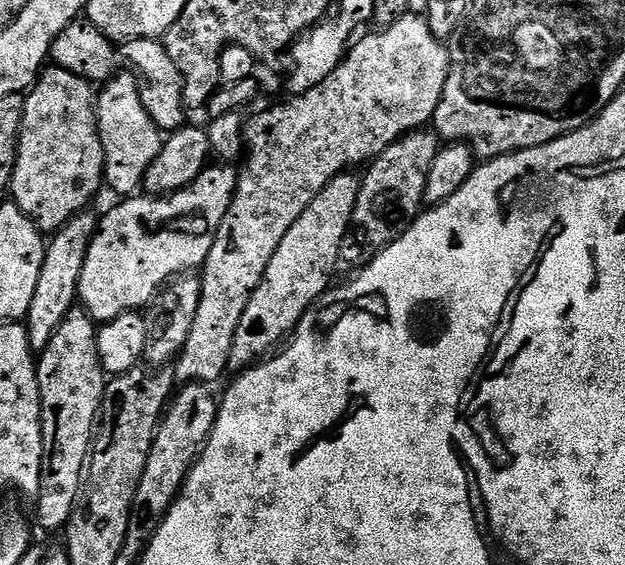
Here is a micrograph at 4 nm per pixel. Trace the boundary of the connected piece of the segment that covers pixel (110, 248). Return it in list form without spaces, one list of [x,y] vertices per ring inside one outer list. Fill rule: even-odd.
[[[218,163],[214,166],[216,166],[215,169],[212,169],[212,167],[204,168],[202,173],[199,174],[190,185],[184,186],[183,189],[167,193],[165,196],[127,196],[125,199],[119,200],[122,202],[120,202],[119,205],[107,215],[107,217],[103,216],[101,220],[99,220],[98,231],[90,241],[90,246],[87,249],[87,255],[83,261],[82,270],[80,271],[77,295],[77,300],[80,302],[81,308],[86,310],[86,314],[88,314],[95,323],[105,323],[112,319],[116,319],[125,313],[145,310],[146,306],[149,305],[150,301],[154,298],[154,294],[157,293],[167,281],[177,277],[180,273],[197,270],[202,262],[206,260],[208,251],[214,242],[214,236],[218,234],[218,228],[226,214],[226,208],[230,206],[230,199],[234,195],[234,188],[238,185],[238,173],[235,172],[235,170],[230,170],[232,168],[229,164]]]

